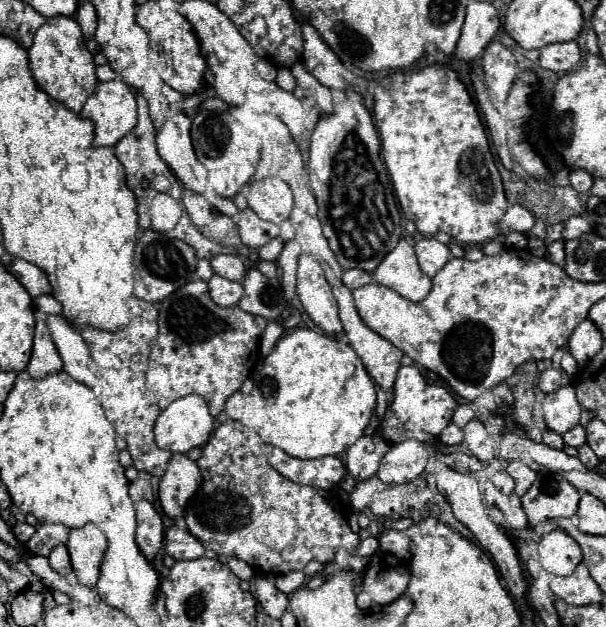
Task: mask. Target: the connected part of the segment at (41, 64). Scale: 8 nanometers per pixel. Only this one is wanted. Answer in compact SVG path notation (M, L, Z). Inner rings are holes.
M51 18L37 32L33 46L27 50L29 68L33 72L33 80L39 90L43 90L49 98L65 104L73 112L81 112L87 98L95 92L95 66L93 54L83 44L83 32L73 18Z

